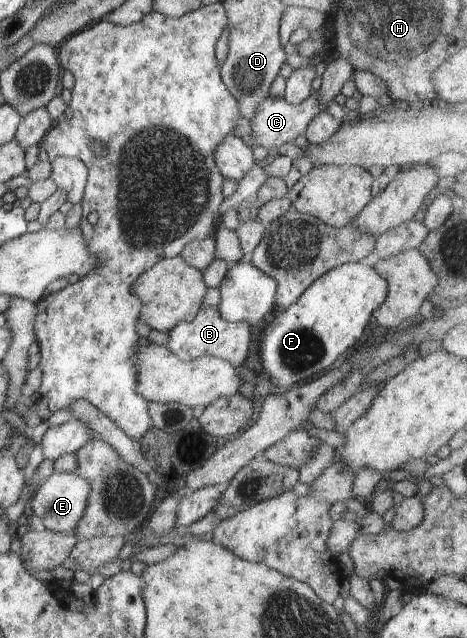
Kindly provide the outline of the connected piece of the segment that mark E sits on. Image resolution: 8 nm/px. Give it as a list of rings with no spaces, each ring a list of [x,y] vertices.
[[[54,472],[45,482],[39,483],[31,499],[31,510],[45,525],[46,530],[58,534],[74,535],[79,520],[83,520],[83,512],[87,510],[87,502],[91,494],[91,484],[77,476],[76,473]]]

